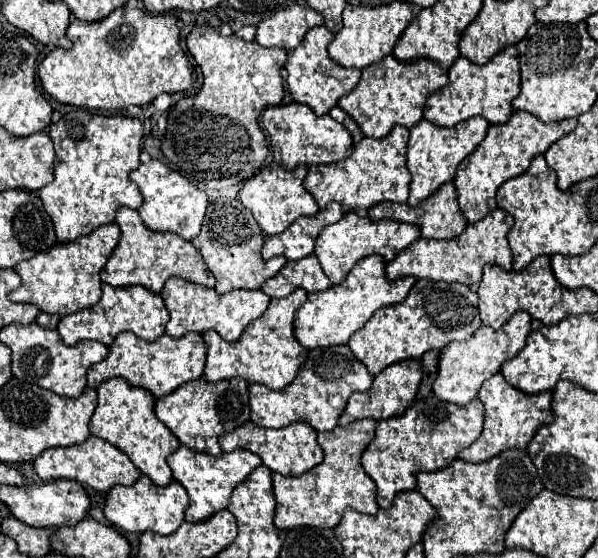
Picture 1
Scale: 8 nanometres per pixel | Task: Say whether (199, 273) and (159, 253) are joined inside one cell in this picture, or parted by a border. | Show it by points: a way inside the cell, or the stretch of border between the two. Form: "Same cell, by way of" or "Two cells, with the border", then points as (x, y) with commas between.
Same cell, by way of (179, 269), (170, 266)

